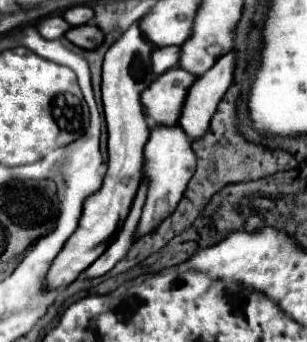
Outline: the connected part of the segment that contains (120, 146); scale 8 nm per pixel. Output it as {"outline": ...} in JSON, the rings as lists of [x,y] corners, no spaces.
{"outline":[[[137,20],[129,26],[127,32],[123,32],[115,40],[115,44],[105,54],[101,92],[103,92],[103,108],[105,108],[105,120],[109,130],[107,174],[101,190],[87,198],[83,216],[79,220],[75,234],[65,242],[65,248],[53,260],[47,274],[49,288],[71,284],[87,266],[91,266],[99,258],[99,254],[107,250],[109,242],[117,236],[119,228],[127,218],[127,210],[131,210],[131,202],[143,178],[143,164],[145,164],[143,146],[147,144],[147,138],[149,138],[149,124],[141,104],[141,92],[147,90],[147,86],[153,82],[153,72],[151,72],[153,50],[155,50],[155,44],[145,38]]]}

